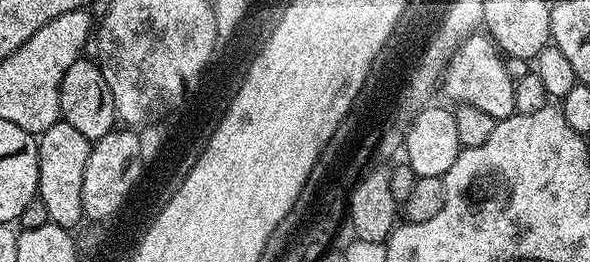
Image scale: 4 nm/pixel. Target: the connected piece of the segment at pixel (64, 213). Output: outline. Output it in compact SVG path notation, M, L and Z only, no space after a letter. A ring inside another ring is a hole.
M58 121L37 139L37 194L47 205L47 217L56 227L73 229L77 222L85 219L83 209L83 169L87 169L87 157L91 141L77 132L72 125Z

